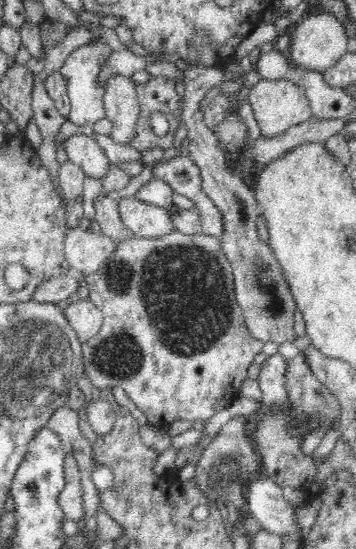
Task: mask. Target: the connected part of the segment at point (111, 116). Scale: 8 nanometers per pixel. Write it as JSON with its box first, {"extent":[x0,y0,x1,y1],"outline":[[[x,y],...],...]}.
{"extent":[103,75,141,146],"outline":[[[115,75],[106,81],[103,102],[106,118],[112,123],[111,139],[122,146],[130,144],[136,132],[141,108],[132,79]]]}

